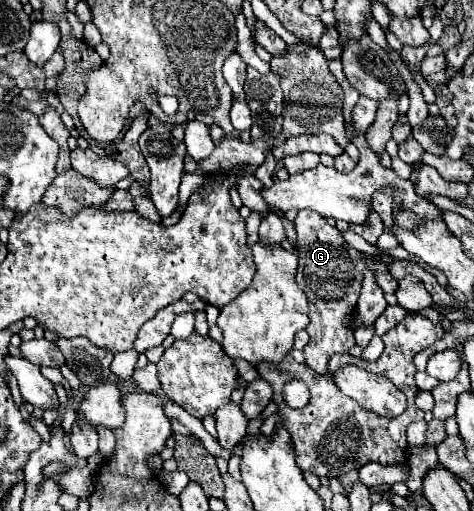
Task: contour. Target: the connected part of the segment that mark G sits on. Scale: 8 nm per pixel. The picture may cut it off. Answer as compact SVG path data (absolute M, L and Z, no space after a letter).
M303 209L295 217L297 229L297 255L299 255L299 269L297 269L297 285L307 293L309 299L309 343L303 349L305 365L311 367L315 373L327 373L329 357L335 353L347 353L353 345L353 333L343 323L355 311L363 269L367 261L361 259L361 253L351 249L337 227L331 227L317 211Z

